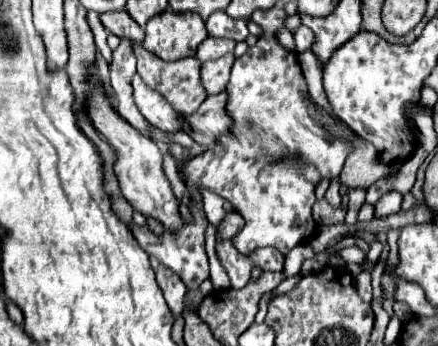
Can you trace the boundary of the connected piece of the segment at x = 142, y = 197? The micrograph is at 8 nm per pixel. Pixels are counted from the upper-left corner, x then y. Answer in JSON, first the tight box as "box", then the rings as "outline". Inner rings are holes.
{"box":[88,86,184,234],"outline":[[[96,86],[92,96],[88,98],[88,116],[92,126],[100,132],[104,140],[108,140],[116,150],[116,164],[114,172],[120,182],[120,190],[124,198],[134,206],[134,210],[142,212],[148,218],[158,220],[164,226],[164,232],[174,234],[174,230],[182,230],[184,218],[180,214],[180,202],[172,192],[172,186],[164,174],[162,166],[162,152],[156,146],[154,140],[140,134],[136,128],[132,128],[114,108],[110,106],[108,98],[102,94],[102,90]]]}

